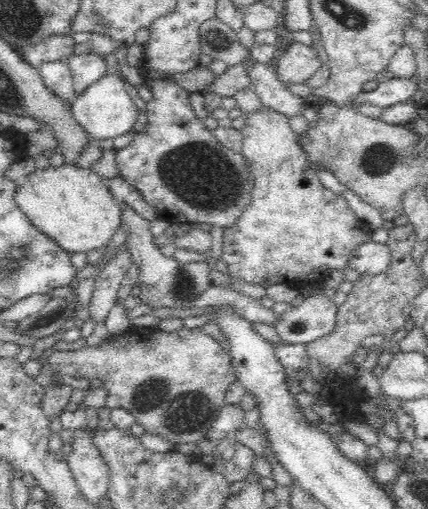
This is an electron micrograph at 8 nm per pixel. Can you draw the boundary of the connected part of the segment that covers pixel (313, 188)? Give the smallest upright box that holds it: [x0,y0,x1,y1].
[223,107,371,291]

